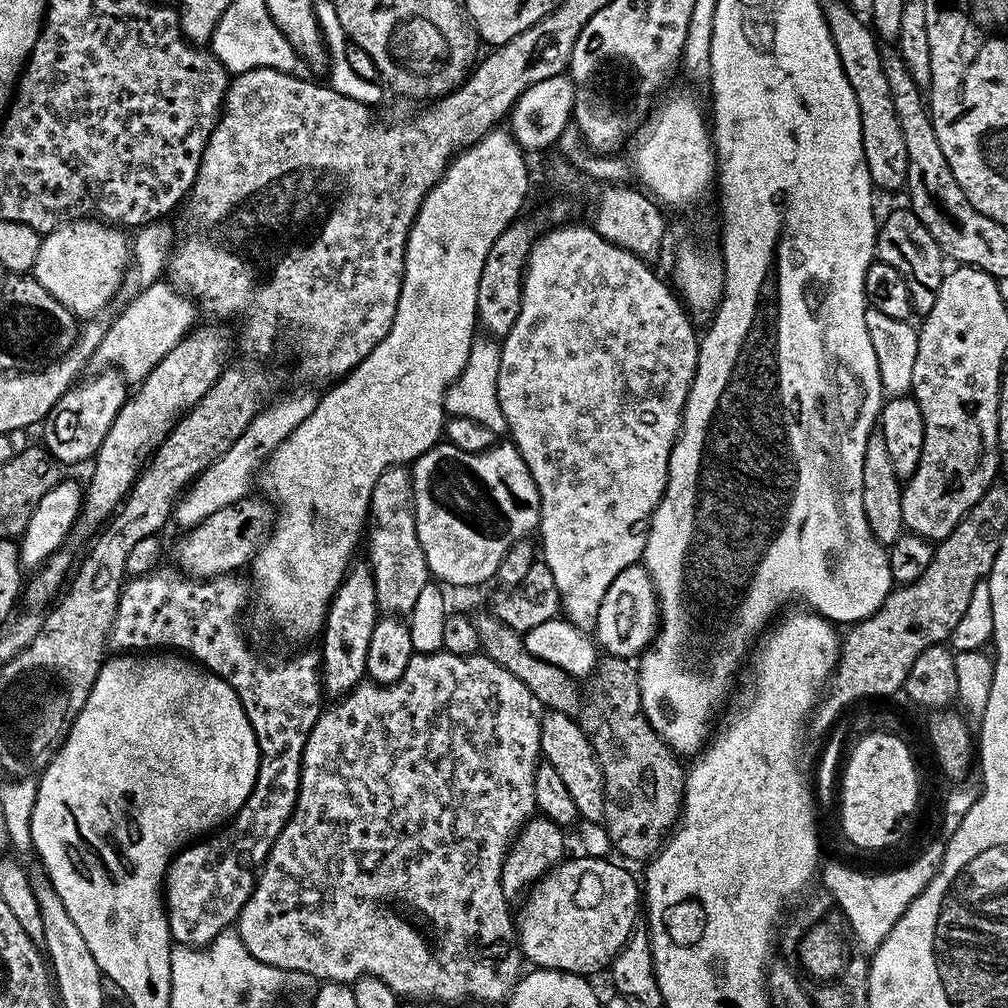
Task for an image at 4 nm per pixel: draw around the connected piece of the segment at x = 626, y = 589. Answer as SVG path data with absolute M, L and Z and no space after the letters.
M643 563L626 566L626 570L622 570L614 582L610 582L610 590L606 590L602 606L598 606L595 643L609 656L636 658L648 647L657 631L658 605L650 574L644 569Z

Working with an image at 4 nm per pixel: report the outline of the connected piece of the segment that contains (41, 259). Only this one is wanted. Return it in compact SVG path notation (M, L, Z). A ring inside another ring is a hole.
M99 218L71 220L41 239L31 275L77 318L92 318L121 291L130 263L130 240L119 227Z

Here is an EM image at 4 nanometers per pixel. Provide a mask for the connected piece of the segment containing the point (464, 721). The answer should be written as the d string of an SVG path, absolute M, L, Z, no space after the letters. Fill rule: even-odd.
M441 650L413 655L411 662L406 666L406 674L402 674L402 678L398 678L398 682L386 685L361 682L352 691L339 697L335 702L330 703L332 705L329 708L327 705L321 711L320 717L316 719L314 730L310 730L310 738L306 742L306 750L304 751L302 766L300 767L300 789L298 790L298 798L296 799L292 816L286 822L282 834L278 834L270 854L264 859L264 865L260 868L256 877L254 890L250 894L246 906L242 906L240 911L238 933L241 942L245 944L249 954L254 959L257 959L258 962L281 968L284 971L301 972L313 981L318 980L317 982L336 981L338 984L347 985L349 982L358 980L361 976L373 976L384 982L400 998L409 996L410 999L420 1000L420 1002L436 1001L441 1006L460 1004L463 1000L477 1000L480 1004L503 1005L508 997L511 996L513 990L515 990L516 983L520 981L522 957L517 937L514 935L514 916L511 911L508 913L510 901L504 896L504 891L500 885L500 875L502 874L504 859L509 848L512 847L513 840L516 839L517 832L520 831L522 825L532 819L537 811L536 799L534 798L534 774L536 773L536 765L541 763L542 760L540 754L540 717L542 715L542 707L540 708L539 702L536 701L535 694L537 695L525 681L514 678L514 674L510 674L510 670L498 666L498 662L494 662L489 656L483 654L459 656L453 652Z

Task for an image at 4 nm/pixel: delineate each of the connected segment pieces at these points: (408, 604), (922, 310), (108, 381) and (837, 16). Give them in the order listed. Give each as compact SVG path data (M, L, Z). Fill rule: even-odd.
M407 467L387 468L382 478L374 482L368 515L366 563L373 576L376 605L384 614L407 614L411 612L414 602L424 595L430 581L426 554L422 554L422 542L418 542L412 505L412 473Z
M903 207L897 212L890 213L885 220L883 217L876 234L876 256L882 262L886 262L886 266L894 266L894 270L898 270L898 274L902 274L902 282L906 282L906 290L910 290L912 311L917 317L923 318L928 315L930 310L934 310L934 298L938 298L938 290L944 281L946 271L944 260L946 261L946 256L940 251L938 242L934 242L930 230L926 230L926 226L922 226L922 222L918 222L918 218L912 213L911 207Z
M98 374L92 388L87 388L83 382L77 382L54 402L47 416L42 421L44 439L42 444L47 449L47 455L61 465L80 464L83 460L91 461L96 451L102 446L110 426L114 426L114 418L128 401L130 385L119 374Z
M844 4L823 5L824 20L832 35L842 70L854 90L858 102L858 114L862 126L862 150L873 185L880 188L905 187L908 178L908 155L906 138L902 138L902 126L898 122L898 110L894 110L894 98L890 98L890 82L882 74L881 45L878 37L867 23L864 24Z

